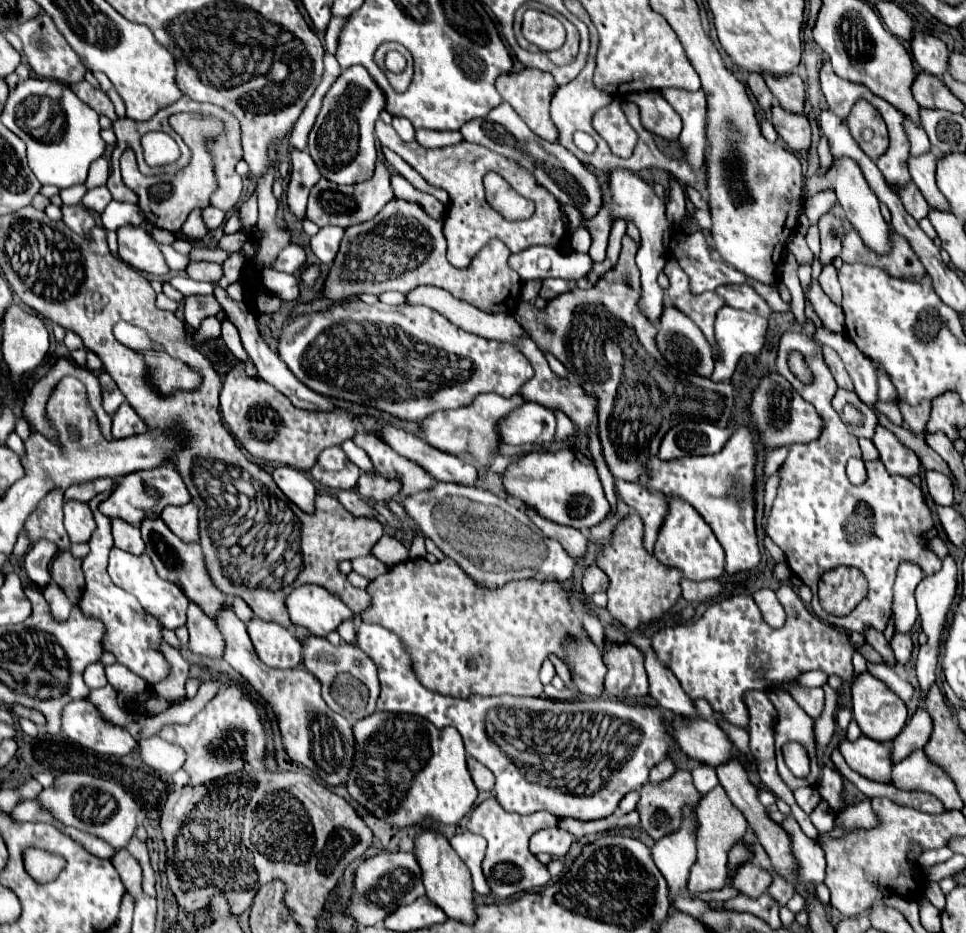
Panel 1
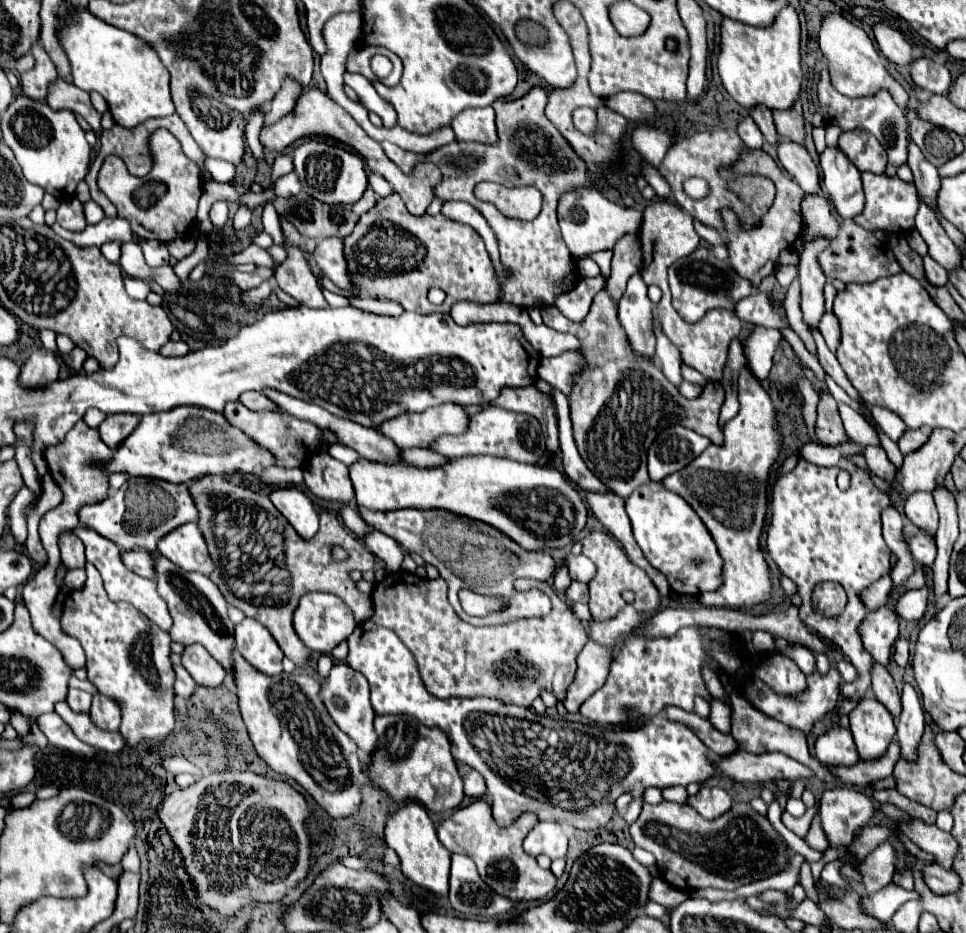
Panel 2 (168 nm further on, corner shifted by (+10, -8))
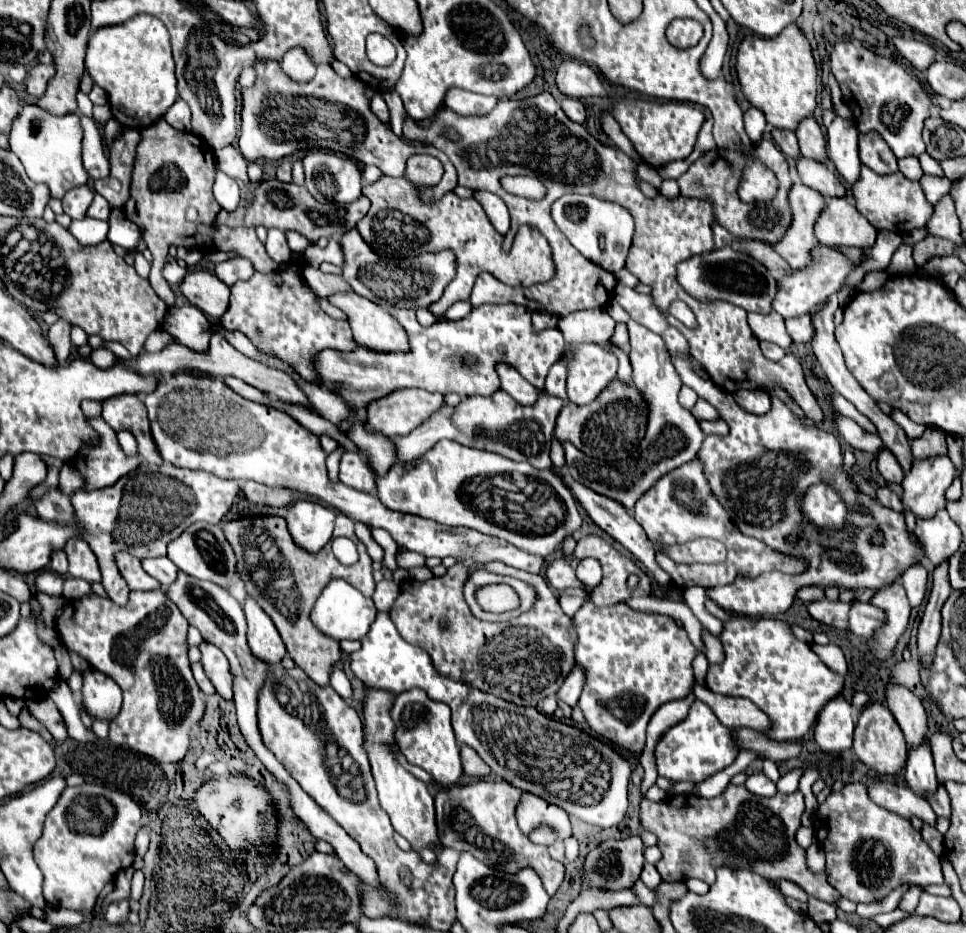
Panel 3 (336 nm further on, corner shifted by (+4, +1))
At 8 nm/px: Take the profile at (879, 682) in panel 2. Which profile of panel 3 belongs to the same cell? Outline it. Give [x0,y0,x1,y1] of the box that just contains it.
[886,684,928,746]

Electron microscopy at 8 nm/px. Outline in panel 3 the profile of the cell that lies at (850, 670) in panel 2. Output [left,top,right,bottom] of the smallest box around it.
[812,644,848,676]

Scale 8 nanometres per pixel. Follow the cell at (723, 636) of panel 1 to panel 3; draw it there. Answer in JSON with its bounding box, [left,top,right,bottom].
[572,600,694,760]

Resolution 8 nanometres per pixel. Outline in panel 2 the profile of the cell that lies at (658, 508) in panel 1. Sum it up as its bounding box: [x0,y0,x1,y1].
[588,491,670,595]

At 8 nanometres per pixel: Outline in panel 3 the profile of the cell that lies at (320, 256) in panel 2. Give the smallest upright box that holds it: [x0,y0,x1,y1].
[340,228,456,308]

